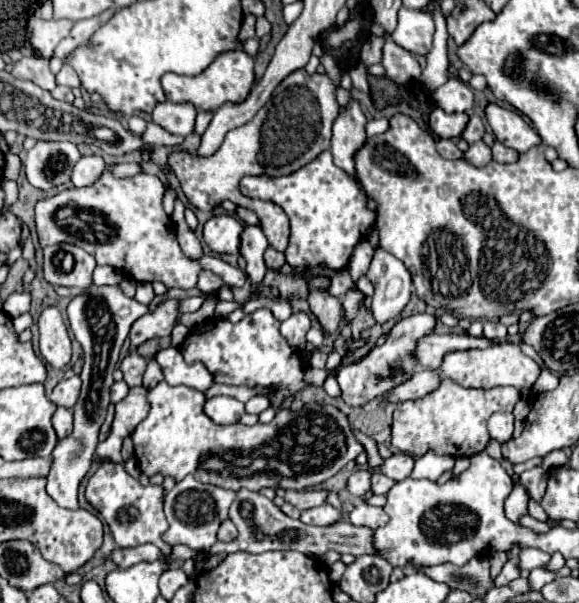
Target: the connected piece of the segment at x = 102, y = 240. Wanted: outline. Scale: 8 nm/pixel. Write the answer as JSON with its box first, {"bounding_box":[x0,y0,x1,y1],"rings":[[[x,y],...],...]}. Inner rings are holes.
{"bounding_box":[35,168,245,288],"rings":[[[109,168],[89,188],[71,188],[41,200],[35,206],[35,224],[41,246],[59,242],[77,244],[97,258],[99,266],[111,266],[135,282],[163,282],[169,288],[193,288],[199,272],[211,270],[223,278],[227,286],[243,286],[245,274],[215,256],[199,260],[187,258],[173,232],[173,222],[163,210],[165,186],[159,178],[137,174],[133,178],[115,178]],[[65,210],[67,216],[59,222],[57,212]]]}

